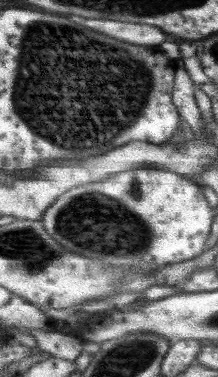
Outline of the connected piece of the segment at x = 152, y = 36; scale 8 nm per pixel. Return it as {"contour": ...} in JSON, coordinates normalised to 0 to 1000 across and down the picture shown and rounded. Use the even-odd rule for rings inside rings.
{"contour":[[[385,50],[376,66],[633,119],[734,119],[771,103],[771,93],[706,66],[633,66],[633,61],[569,61],[569,56],[505,56],[505,50]]]}

